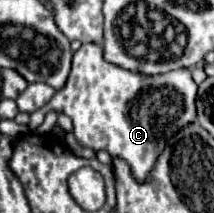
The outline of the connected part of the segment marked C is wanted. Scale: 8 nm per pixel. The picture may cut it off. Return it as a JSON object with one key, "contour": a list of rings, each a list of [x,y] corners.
{"contour":[[[82,44],[82,48],[72,58],[72,72],[66,86],[52,96],[46,108],[54,108],[72,118],[72,134],[82,148],[92,148],[94,152],[106,150],[110,156],[120,158],[130,166],[136,182],[146,182],[152,166],[156,166],[160,150],[164,150],[168,142],[168,136],[176,134],[176,130],[182,130],[184,126],[188,126],[188,122],[196,120],[196,82],[192,80],[188,68],[156,76],[144,76],[124,70],[104,58],[102,46]]]}

